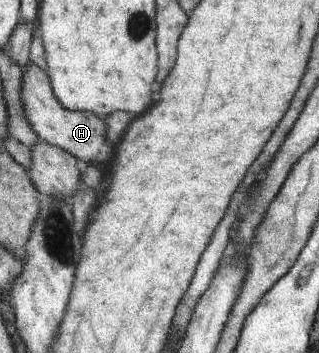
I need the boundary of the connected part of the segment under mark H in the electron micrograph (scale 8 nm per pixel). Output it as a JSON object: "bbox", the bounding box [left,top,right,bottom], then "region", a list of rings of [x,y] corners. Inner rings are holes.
{"bbox":[19,64,113,166],"region":[[[29,64],[24,71],[22,69],[22,82],[19,87],[22,89],[20,96],[26,118],[39,139],[63,148],[74,155],[82,166],[91,164],[90,161],[107,161],[113,155],[113,148],[106,142],[105,120],[91,112],[76,112],[64,108],[54,94],[46,70]]]}

